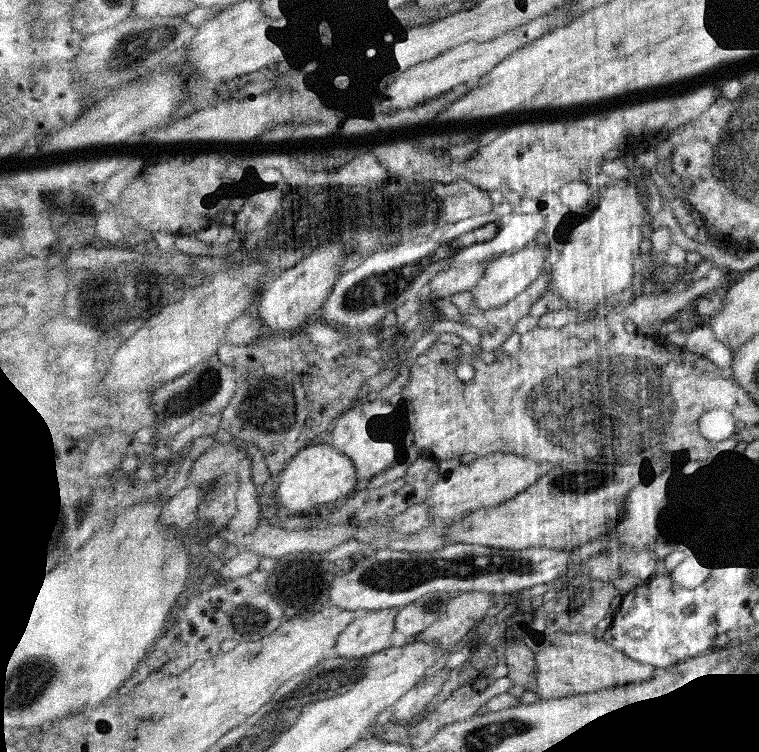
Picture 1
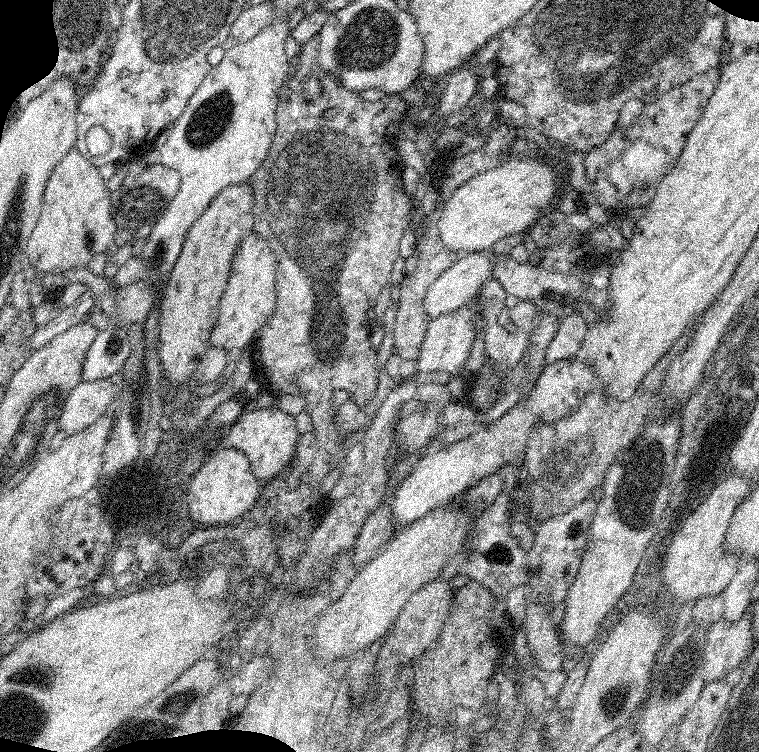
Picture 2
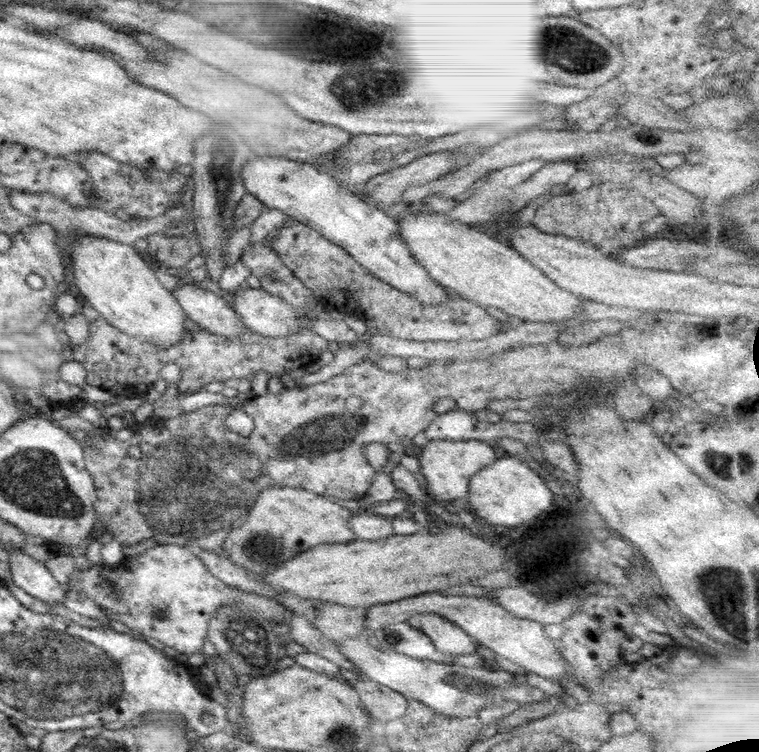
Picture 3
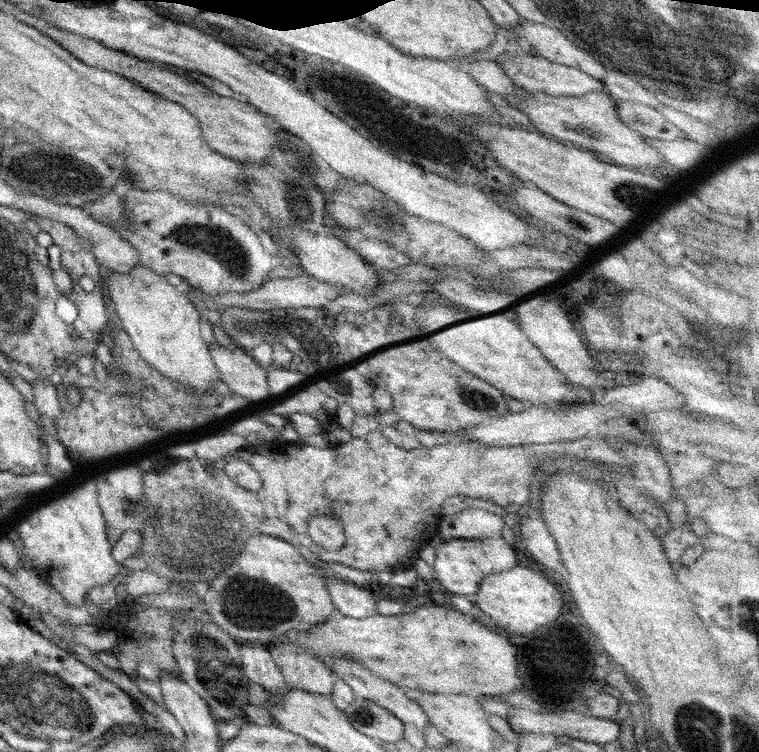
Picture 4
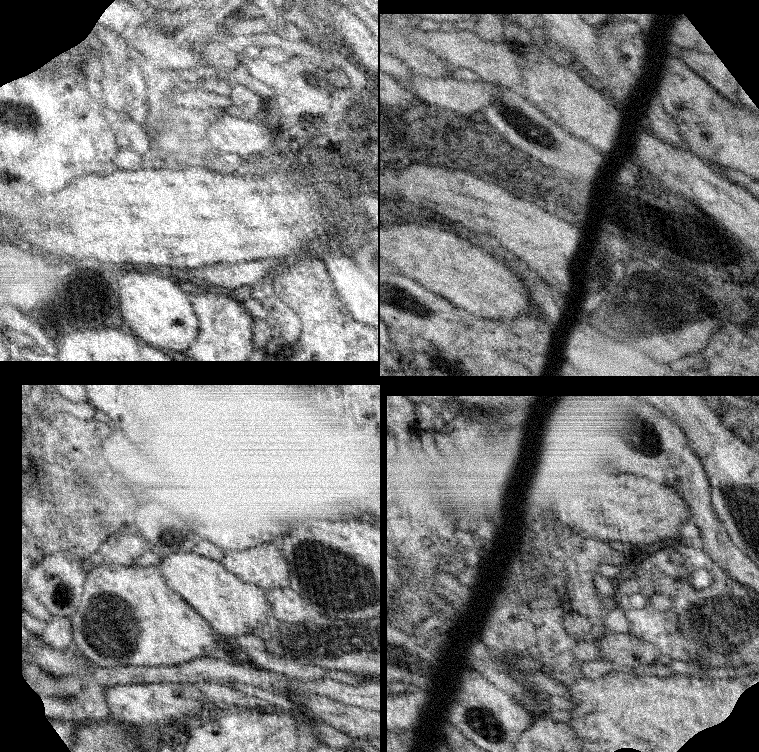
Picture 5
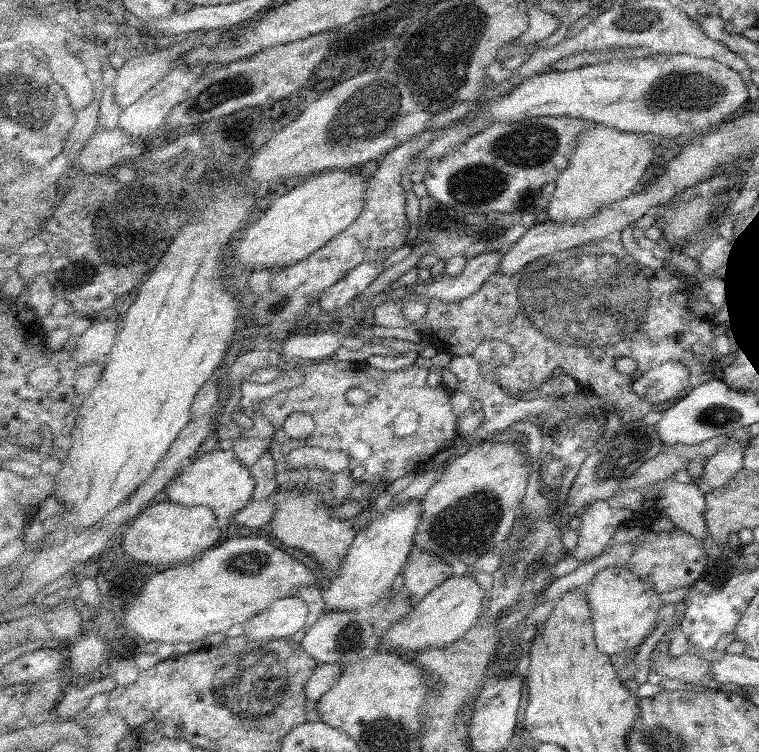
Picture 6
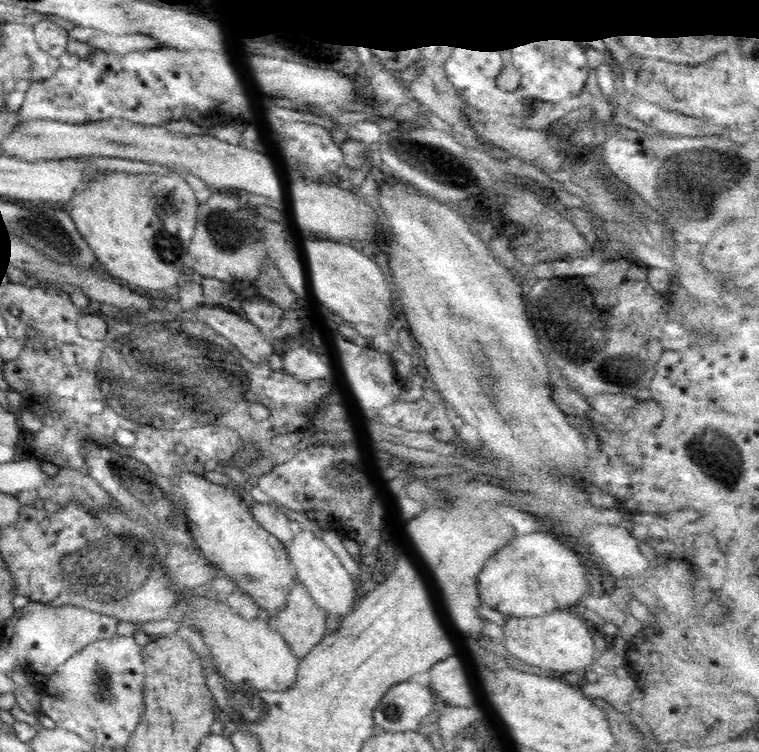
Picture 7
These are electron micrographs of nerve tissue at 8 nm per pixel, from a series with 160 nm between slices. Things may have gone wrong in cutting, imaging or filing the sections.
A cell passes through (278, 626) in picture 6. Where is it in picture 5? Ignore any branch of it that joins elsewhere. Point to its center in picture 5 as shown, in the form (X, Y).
(120, 453)

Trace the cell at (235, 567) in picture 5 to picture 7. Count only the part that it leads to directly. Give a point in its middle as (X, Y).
(302, 625)

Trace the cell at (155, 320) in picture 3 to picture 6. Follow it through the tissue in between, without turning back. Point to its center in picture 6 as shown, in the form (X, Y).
(608, 165)

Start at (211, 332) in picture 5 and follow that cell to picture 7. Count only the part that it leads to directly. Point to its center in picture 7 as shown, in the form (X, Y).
(530, 576)

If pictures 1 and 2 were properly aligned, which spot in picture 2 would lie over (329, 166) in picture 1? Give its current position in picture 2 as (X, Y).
(520, 489)

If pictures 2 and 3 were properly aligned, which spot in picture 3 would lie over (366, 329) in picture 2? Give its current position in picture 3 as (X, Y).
(305, 400)

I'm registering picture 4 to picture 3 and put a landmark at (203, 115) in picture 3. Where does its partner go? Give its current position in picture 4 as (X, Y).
(284, 190)

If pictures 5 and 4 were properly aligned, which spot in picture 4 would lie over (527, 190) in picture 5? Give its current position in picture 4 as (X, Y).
(492, 237)

